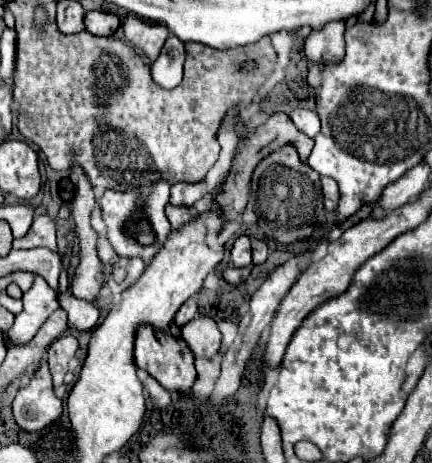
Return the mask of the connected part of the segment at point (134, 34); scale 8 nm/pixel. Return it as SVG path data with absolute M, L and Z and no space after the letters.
M128 16L122 24L122 30L124 40L138 48L148 58L148 62L154 62L160 56L160 50L170 34L162 24L146 22L138 16Z

